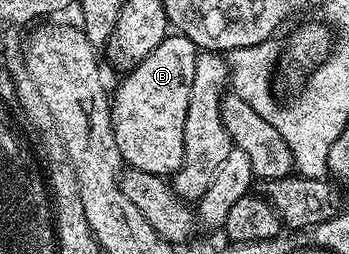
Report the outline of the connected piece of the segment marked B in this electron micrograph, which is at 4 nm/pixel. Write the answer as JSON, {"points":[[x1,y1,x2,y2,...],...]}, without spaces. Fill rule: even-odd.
{"points":[[169,35,146,55,136,66,123,74,124,82,114,89,112,102,112,126,123,164,138,171,150,171,167,178,182,167,184,158,184,132,186,131,186,107,190,107,190,87,194,87,196,44,179,35]]}

